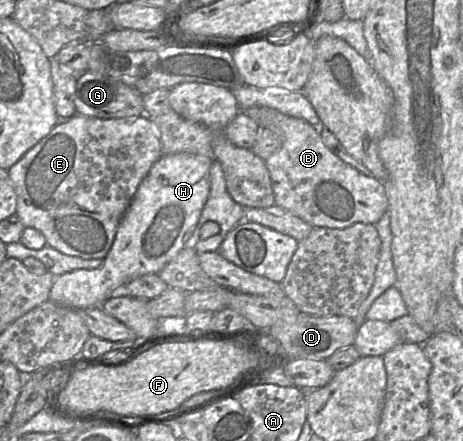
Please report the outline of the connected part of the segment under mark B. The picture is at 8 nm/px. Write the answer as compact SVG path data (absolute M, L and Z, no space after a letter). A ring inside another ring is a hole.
M253 106L250 107L245 111L247 115L252 118L260 128L268 128L275 132L281 141L281 146L277 151L275 151L270 157L265 160L267 169L270 174L272 188L275 197L275 204L281 206L293 214L297 215L313 227L328 227L328 228L335 228L335 229L342 229L349 227L355 223L364 223L364 224L373 224L375 225L376 222L383 216L383 214L388 210L388 199L386 195L386 189L384 186L384 182L378 180L373 175L366 175L355 169L354 167L350 166L349 164L345 163L342 159L340 159L336 154L334 154L322 141L319 128L311 125L304 119L296 118L292 116L288 116L279 112L276 109L267 107L267 106Z

